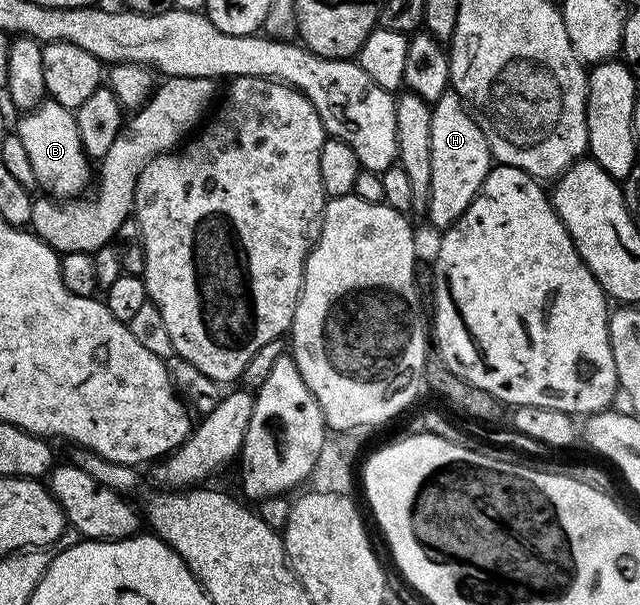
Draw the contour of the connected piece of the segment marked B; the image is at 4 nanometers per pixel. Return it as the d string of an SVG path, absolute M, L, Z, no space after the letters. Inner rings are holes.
M46 99L37 109L23 112L19 117L22 118L16 132L20 143L24 143L24 151L28 151L28 163L32 163L33 184L38 184L43 194L54 199L74 199L85 194L92 181L92 165L82 149L75 114Z

